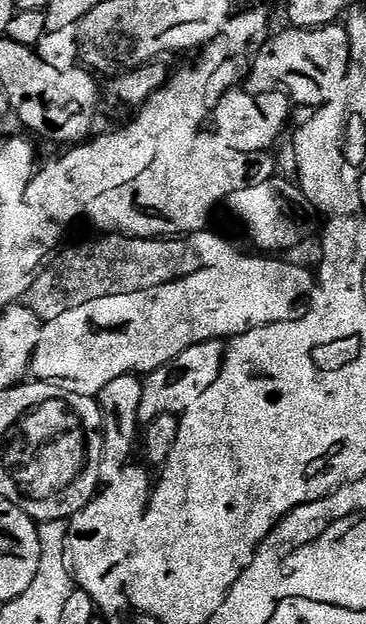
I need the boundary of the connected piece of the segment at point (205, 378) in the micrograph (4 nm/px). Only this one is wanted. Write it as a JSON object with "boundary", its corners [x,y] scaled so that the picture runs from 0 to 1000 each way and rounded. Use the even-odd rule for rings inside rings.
{"boundary":[[[568,545],[563,550],[533,551],[454,587],[407,598],[388,612],[388,639],[377,651],[383,675],[415,678],[432,671],[500,665],[596,609],[612,585],[615,563],[609,546]]]}

